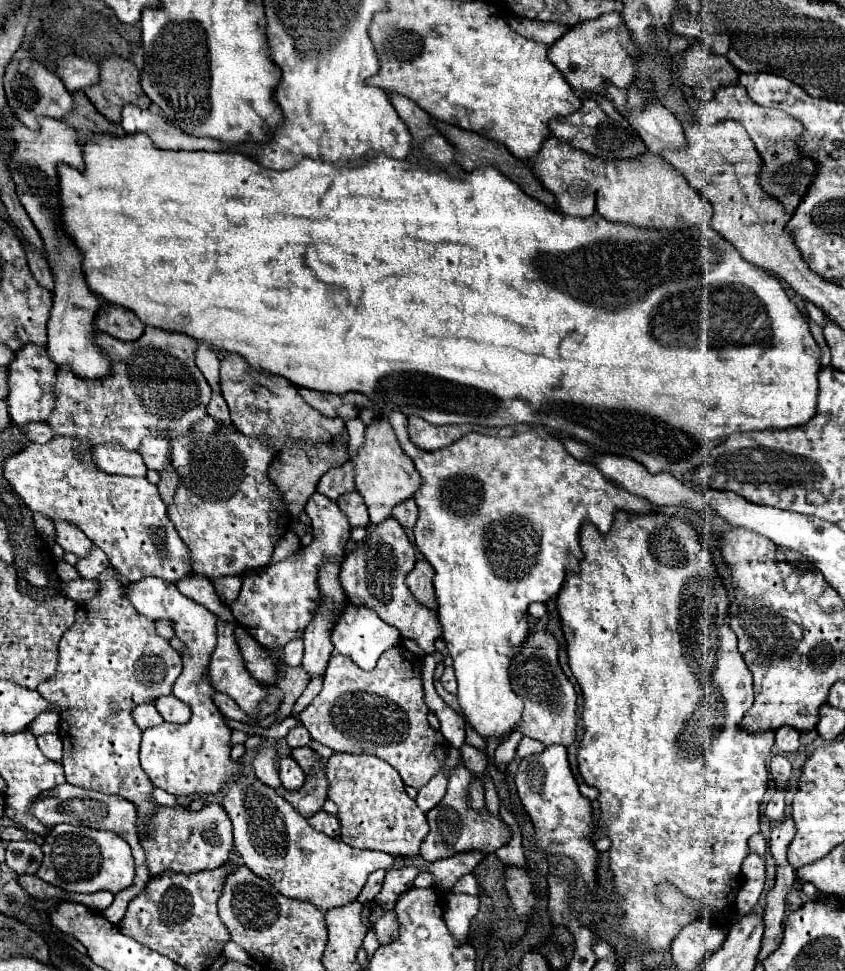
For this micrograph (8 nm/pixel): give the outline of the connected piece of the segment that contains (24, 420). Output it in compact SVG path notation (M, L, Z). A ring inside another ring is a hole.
M37 344L23 346L21 350L15 352L15 360L11 360L7 370L9 370L9 378L7 378L9 394L7 394L5 402L9 408L11 422L17 426L25 426L29 422L45 422L55 408L53 388L55 388L55 380L57 380L55 378L57 366L49 358L46 346L37 346Z

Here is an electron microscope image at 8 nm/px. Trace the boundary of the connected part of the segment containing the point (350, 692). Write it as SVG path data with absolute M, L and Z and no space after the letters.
M399 644L385 650L377 666L369 672L361 670L349 658L335 654L325 672L323 690L315 696L311 706L299 714L299 720L307 726L313 740L333 752L373 754L389 762L407 786L423 788L439 774L447 750L451 748L443 734L429 726L427 712L421 658Z

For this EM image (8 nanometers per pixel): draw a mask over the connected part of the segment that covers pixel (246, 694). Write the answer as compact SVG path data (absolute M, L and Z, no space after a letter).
M219 620L217 622L217 648L211 656L211 664L209 664L209 678L211 678L211 684L217 692L223 692L227 696L231 696L239 708L245 712L245 714L255 714L259 702L267 696L267 688L261 686L245 668L243 664L243 658L241 658L241 652L239 652L239 646L237 646L237 640L233 636L233 630L235 626L229 624L229 622L223 622Z

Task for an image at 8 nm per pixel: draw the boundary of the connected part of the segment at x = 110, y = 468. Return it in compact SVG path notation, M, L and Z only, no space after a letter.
M99 444L95 452L95 464L107 474L123 474L123 476L145 476L147 466L137 452L123 450L117 444Z

